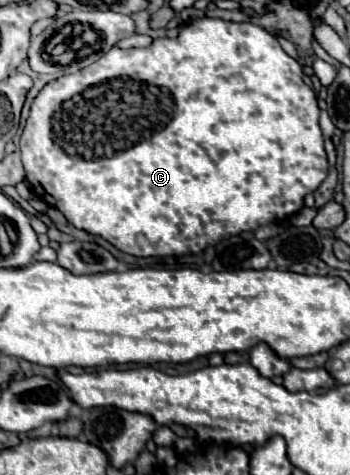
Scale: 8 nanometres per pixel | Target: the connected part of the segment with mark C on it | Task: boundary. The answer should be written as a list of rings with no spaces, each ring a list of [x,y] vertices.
[[[213,17],[193,19],[179,27],[175,39],[159,37],[149,47],[141,49],[109,49],[99,61],[77,73],[63,75],[47,83],[31,105],[29,119],[25,123],[19,151],[25,167],[27,181],[33,195],[43,199],[47,205],[59,209],[67,221],[75,227],[85,229],[91,235],[99,235],[115,245],[119,251],[135,257],[167,257],[201,253],[205,247],[219,243],[225,237],[239,235],[243,231],[255,231],[261,225],[295,215],[303,207],[303,197],[317,191],[329,171],[323,135],[319,129],[319,107],[317,99],[307,85],[303,67],[291,59],[279,45],[279,41],[255,23],[235,23]]]

